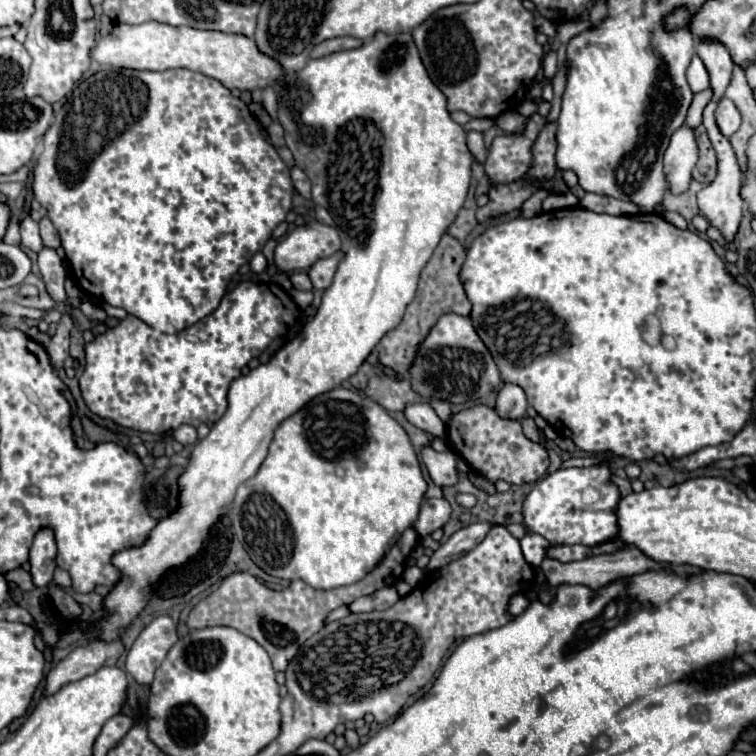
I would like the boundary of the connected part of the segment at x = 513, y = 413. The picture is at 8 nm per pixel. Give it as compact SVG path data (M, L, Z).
M506 382L496 398L496 410L498 414L502 414L502 418L512 418L512 420L522 420L526 414L528 402L526 402L526 394L520 386Z

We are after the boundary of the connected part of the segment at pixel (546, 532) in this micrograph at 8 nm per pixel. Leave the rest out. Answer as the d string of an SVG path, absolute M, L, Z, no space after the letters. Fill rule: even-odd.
M590 466L590 468L564 468L548 474L540 480L534 490L526 496L524 502L524 524L530 532L544 536L550 544L584 544L596 546L598 542L606 542L616 538L618 524L614 518L614 506L618 504L620 492L618 486L610 484L610 470L604 466Z

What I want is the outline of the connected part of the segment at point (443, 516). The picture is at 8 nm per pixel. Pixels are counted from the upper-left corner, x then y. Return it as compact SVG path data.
M424 498L420 504L420 516L414 522L414 530L420 538L442 528L450 518L450 504L444 498Z

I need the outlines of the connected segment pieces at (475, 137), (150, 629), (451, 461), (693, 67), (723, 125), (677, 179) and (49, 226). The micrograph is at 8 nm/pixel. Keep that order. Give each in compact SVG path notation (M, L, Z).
M468 132L468 148L478 164L486 162L486 146L482 140L482 132Z
M156 616L134 640L126 656L126 672L140 684L150 684L170 646L176 642L176 624L170 616Z
M426 446L422 450L422 460L436 486L444 488L454 486L458 482L458 462L452 452L436 452L430 446Z
M696 54L692 56L692 62L686 70L686 78L688 78L688 84L690 84L692 92L702 92L702 90L708 88L708 72L706 72L702 60Z
M722 98L722 102L718 104L716 108L716 122L718 122L718 128L724 136L732 136L740 124L742 124L742 116L736 108L736 104L730 100L730 98Z
M684 124L672 134L670 144L664 152L664 174L668 178L672 194L688 190L696 160L698 160L698 146L694 128Z
M42 218L42 220L40 220L40 236L42 236L42 242L44 242L46 248L56 250L56 248L60 248L60 244L62 244L58 230L54 228L54 224L52 224L48 218Z

